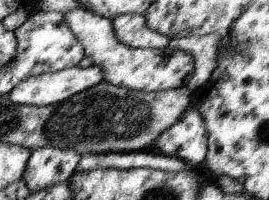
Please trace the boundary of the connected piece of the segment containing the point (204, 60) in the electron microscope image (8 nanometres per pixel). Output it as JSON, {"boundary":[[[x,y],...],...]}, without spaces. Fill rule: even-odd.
{"boundary":[[[207,33],[203,36],[184,36],[172,38],[168,47],[188,52],[193,60],[195,75],[187,83],[190,91],[207,86],[211,79],[211,73],[217,68],[219,61],[219,48],[223,37],[220,33]]]}

